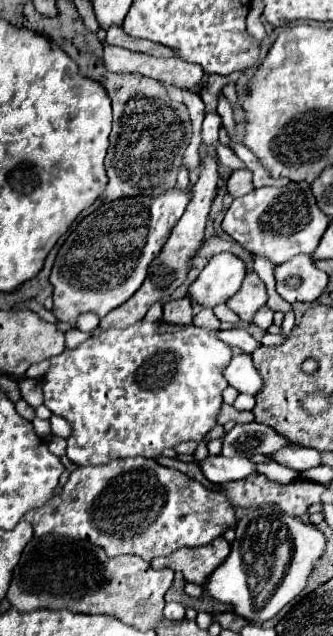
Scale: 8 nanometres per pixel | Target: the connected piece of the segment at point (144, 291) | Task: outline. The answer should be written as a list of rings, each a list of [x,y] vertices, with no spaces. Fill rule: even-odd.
[[[206,157],[202,163],[202,171],[200,171],[200,179],[194,183],[192,191],[194,197],[186,207],[186,213],[182,215],[182,219],[178,221],[178,225],[174,227],[174,231],[170,233],[170,239],[166,241],[166,247],[162,249],[162,255],[158,255],[158,259],[154,263],[150,263],[150,275],[146,277],[146,283],[138,289],[138,295],[134,295],[134,299],[130,299],[130,303],[124,303],[122,307],[116,307],[114,311],[110,311],[106,317],[100,319],[100,329],[124,329],[128,325],[134,325],[138,319],[142,319],[148,311],[148,307],[160,299],[170,297],[178,285],[184,283],[186,273],[190,269],[190,259],[194,257],[194,253],[198,251],[198,247],[202,245],[204,239],[204,227],[206,227],[206,219],[208,219],[208,211],[212,205],[212,199],[216,195],[216,183],[218,183],[218,163],[216,159]]]

